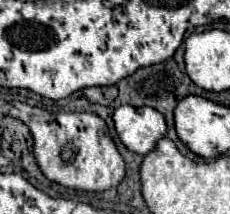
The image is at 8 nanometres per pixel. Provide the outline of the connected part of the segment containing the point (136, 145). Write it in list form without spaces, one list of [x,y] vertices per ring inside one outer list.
[[[120,106],[112,114],[114,128],[122,144],[136,154],[148,154],[166,134],[164,116],[148,106]]]

